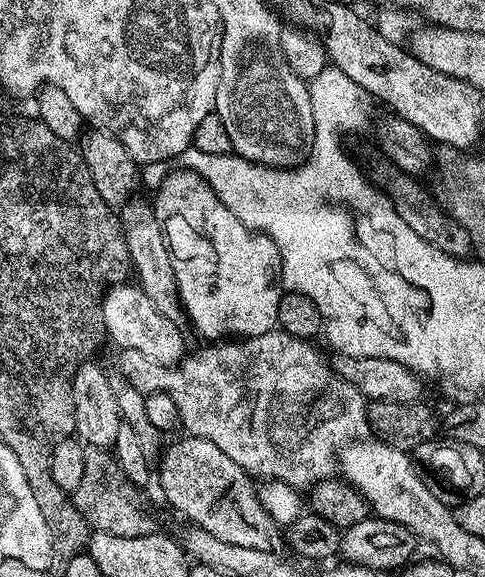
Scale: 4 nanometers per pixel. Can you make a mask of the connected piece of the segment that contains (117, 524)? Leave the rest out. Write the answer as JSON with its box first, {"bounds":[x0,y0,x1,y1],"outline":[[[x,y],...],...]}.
{"bounds":[72,446,155,537],"outline":[[[84,446],[84,477],[72,492],[74,508],[94,531],[112,533],[112,537],[144,537],[155,534],[154,519],[142,508],[139,492],[124,478],[118,460],[105,447]]]}

